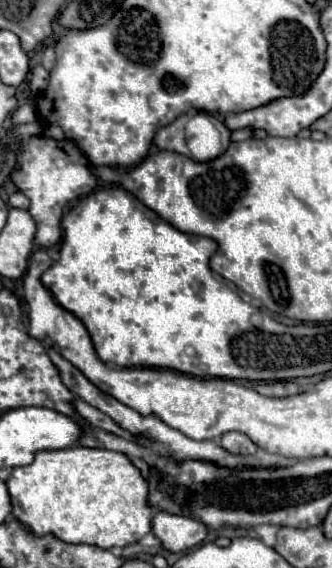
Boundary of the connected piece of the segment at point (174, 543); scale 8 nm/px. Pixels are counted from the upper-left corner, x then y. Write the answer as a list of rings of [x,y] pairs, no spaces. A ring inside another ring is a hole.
[[[157,512],[153,518],[153,532],[163,542],[163,548],[169,552],[183,552],[205,540],[205,524],[187,518],[175,516],[169,512]]]

